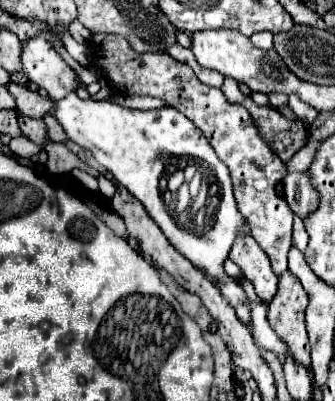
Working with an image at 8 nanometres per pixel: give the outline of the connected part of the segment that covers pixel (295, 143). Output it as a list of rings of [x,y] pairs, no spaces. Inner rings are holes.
[[[225,80],[221,90],[229,102],[241,104],[247,108],[247,112],[251,114],[251,118],[259,130],[259,136],[265,142],[269,142],[271,150],[283,162],[289,162],[289,158],[303,146],[303,142],[307,138],[307,126],[301,120],[283,122],[283,116],[277,114],[275,108],[257,106],[249,96],[243,96],[235,80]]]

